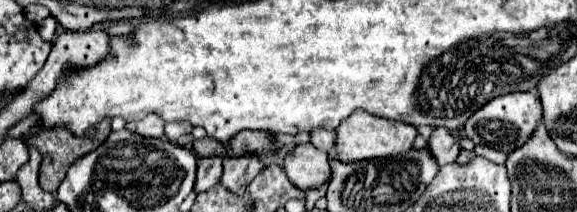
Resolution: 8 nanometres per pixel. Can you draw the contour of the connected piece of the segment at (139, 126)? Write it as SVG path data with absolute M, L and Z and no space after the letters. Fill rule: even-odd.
M146 116L146 120L138 120L134 124L126 124L128 130L142 134L142 136L152 136L152 138L160 138L164 134L164 120L158 120L158 116Z

